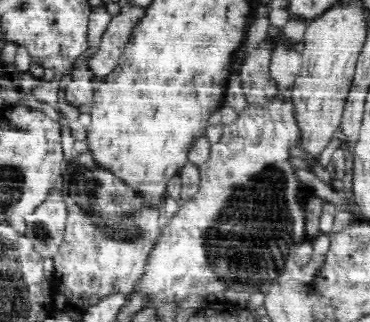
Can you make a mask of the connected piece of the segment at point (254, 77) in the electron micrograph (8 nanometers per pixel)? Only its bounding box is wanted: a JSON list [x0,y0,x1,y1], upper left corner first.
[239,42,278,103]

